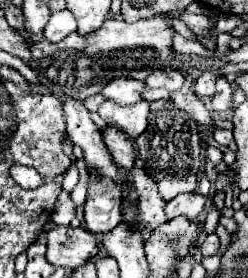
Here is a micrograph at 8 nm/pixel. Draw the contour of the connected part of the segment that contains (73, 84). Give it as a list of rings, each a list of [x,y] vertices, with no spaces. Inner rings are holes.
[[[154,16],[148,20],[138,20],[128,24],[124,20],[106,20],[102,28],[92,34],[80,36],[72,32],[60,42],[32,40],[30,50],[30,68],[36,70],[40,84],[48,86],[56,96],[72,96],[76,100],[86,100],[104,88],[104,84],[116,76],[144,80],[150,70],[166,68],[174,64],[174,52],[170,50],[174,30],[168,26],[166,16]],[[104,78],[104,82],[102,82]]]

